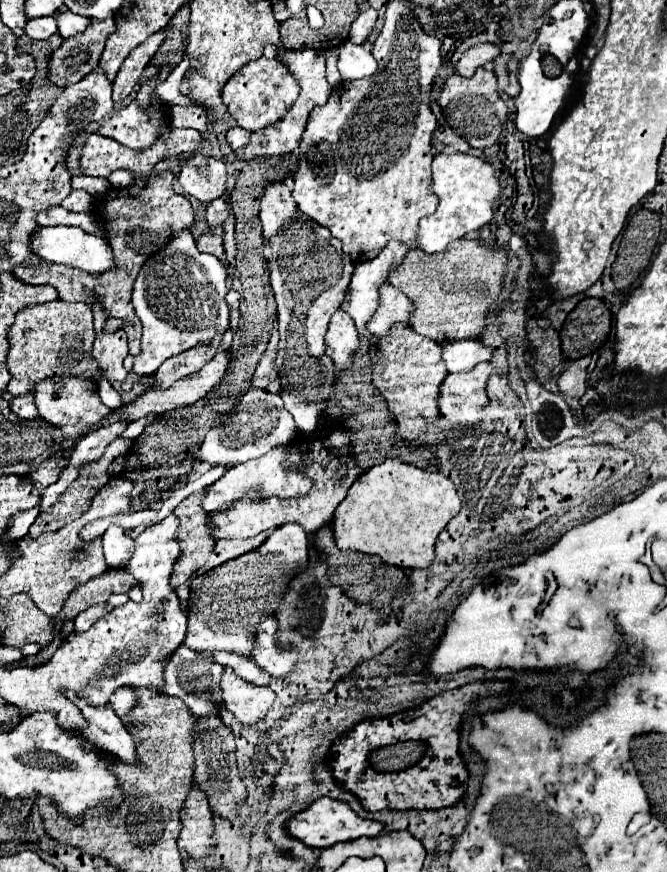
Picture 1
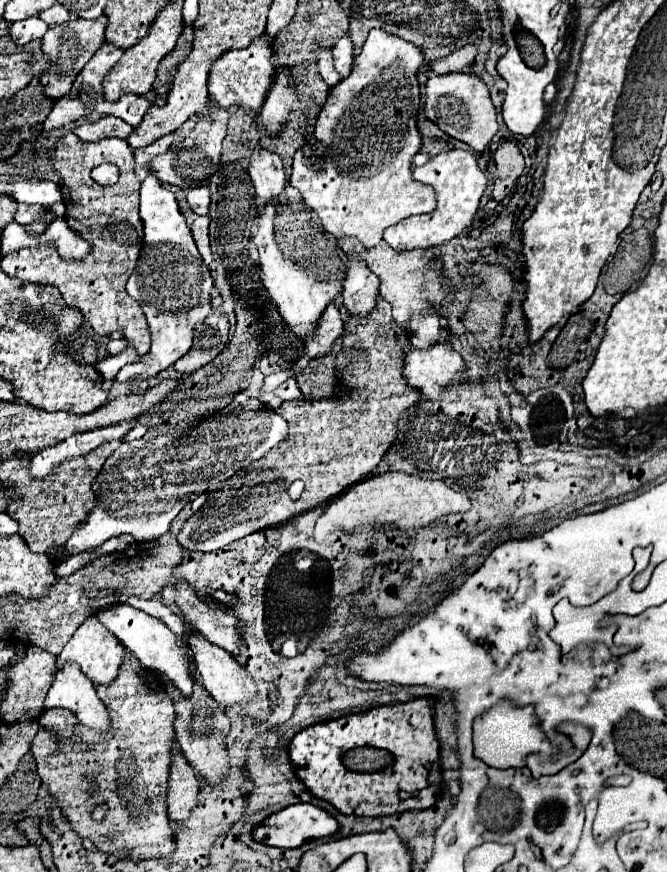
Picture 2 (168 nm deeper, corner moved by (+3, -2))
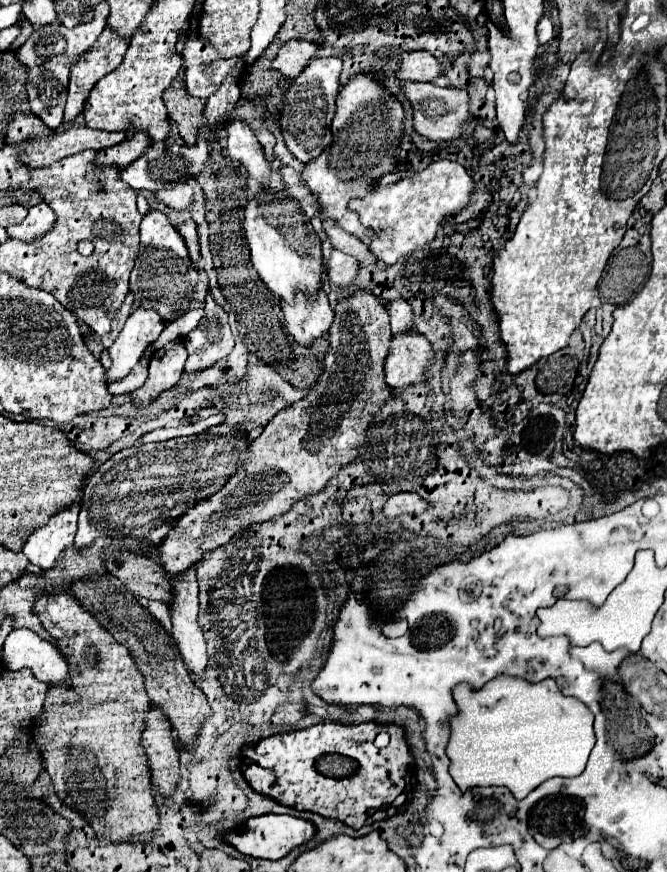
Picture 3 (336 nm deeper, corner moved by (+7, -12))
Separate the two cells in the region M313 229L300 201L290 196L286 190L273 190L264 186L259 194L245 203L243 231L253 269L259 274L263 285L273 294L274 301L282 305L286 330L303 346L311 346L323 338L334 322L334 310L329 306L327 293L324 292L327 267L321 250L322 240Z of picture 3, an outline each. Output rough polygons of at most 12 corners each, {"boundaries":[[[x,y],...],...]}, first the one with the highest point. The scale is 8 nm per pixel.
{"boundaries":[[[300,201],[245,203],[253,269],[277,303],[324,291],[321,236]],[[327,293],[282,303],[286,330],[311,346],[329,332],[334,310]]]}

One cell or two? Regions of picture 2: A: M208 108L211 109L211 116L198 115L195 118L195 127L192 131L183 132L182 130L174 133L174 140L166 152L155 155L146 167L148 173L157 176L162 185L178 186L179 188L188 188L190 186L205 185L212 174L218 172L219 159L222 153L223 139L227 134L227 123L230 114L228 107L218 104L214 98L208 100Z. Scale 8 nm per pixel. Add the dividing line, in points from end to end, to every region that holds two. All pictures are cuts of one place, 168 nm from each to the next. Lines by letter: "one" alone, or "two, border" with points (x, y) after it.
A: one

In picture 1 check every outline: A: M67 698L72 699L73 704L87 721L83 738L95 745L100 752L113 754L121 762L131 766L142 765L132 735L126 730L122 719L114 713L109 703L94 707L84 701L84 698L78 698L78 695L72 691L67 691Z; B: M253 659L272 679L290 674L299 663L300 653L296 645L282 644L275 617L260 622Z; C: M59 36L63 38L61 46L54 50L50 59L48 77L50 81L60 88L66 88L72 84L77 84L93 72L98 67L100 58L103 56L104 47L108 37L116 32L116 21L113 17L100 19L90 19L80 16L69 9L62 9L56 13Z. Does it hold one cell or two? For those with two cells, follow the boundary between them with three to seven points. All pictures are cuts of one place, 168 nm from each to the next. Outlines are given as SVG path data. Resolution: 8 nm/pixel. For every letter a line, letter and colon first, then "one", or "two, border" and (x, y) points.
A: one
B: one
C: two, border (91, 19), (84, 31), (63, 40)

